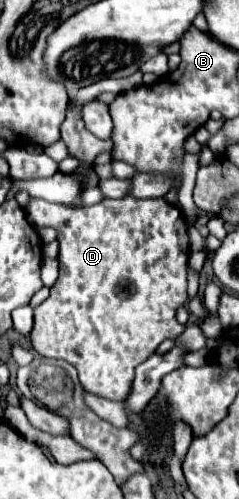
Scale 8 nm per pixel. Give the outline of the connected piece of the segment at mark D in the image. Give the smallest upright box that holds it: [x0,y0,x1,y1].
[26,197,188,401]

